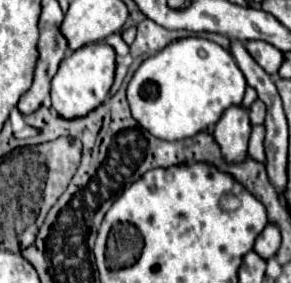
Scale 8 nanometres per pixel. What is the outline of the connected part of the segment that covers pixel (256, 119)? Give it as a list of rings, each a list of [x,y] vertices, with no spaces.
[[[257,99],[251,105],[251,109],[249,109],[249,121],[251,121],[251,125],[263,125],[263,121],[265,121],[265,107],[263,107],[261,99]]]

